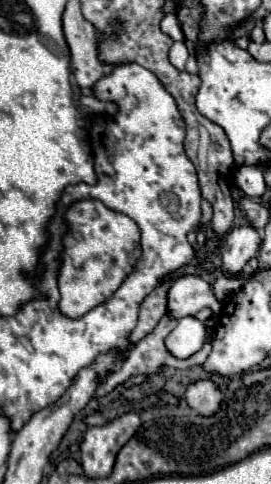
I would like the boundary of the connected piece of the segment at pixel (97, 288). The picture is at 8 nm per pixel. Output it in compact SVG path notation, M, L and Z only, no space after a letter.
M99 199L75 201L65 211L65 223L69 229L63 235L61 267L57 273L57 287L61 293L59 311L65 317L79 319L113 297L133 271L141 257L141 231L129 215L109 209Z

